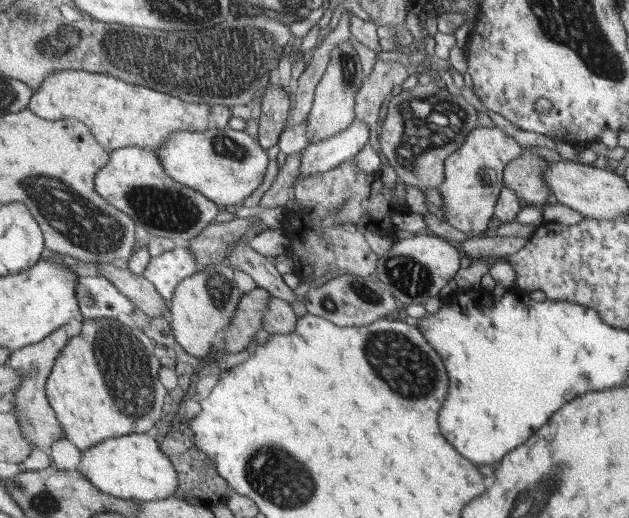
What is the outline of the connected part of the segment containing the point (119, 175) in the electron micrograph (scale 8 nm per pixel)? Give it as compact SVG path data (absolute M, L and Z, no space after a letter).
M125 147L110 151L110 160L96 174L96 191L115 208L125 212L133 220L139 220L139 226L147 230L148 235L172 239L177 243L187 242L199 237L219 214L219 205L195 189L189 190L164 171L164 166L155 151L141 147Z

